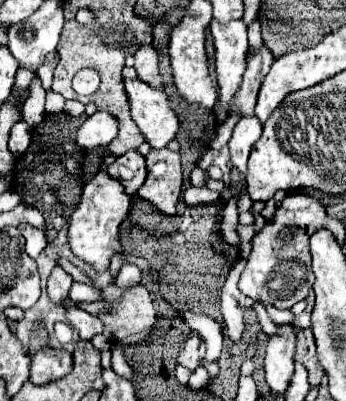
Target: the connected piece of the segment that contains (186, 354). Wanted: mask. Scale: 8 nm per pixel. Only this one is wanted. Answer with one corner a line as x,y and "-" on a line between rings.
192,334
188,338
188,342
184,344
184,348
178,354
178,364
188,368
188,370
196,370
200,366
200,354
198,354
198,344
200,344
200,336

